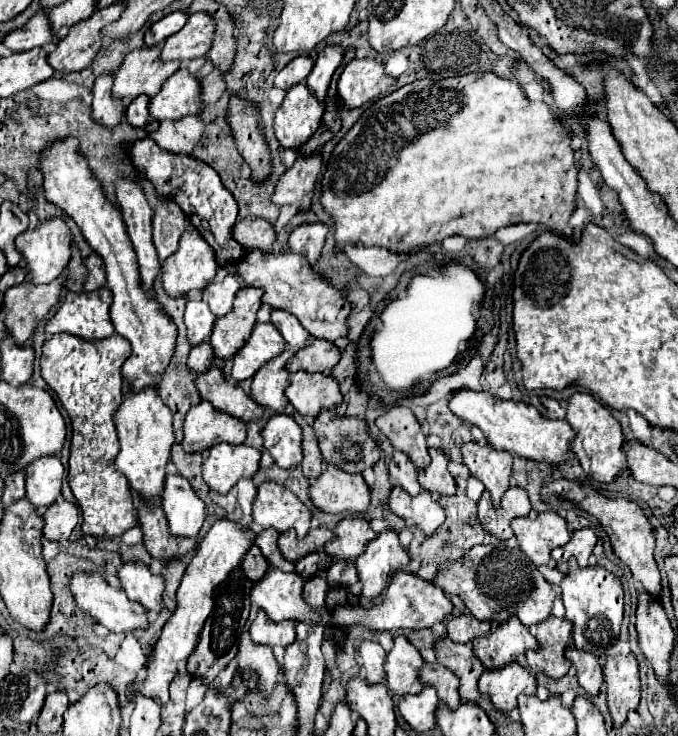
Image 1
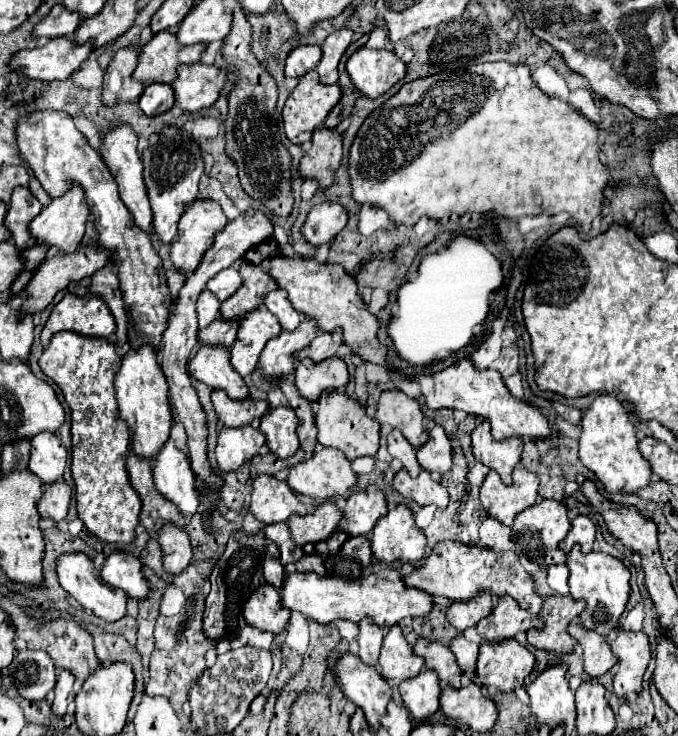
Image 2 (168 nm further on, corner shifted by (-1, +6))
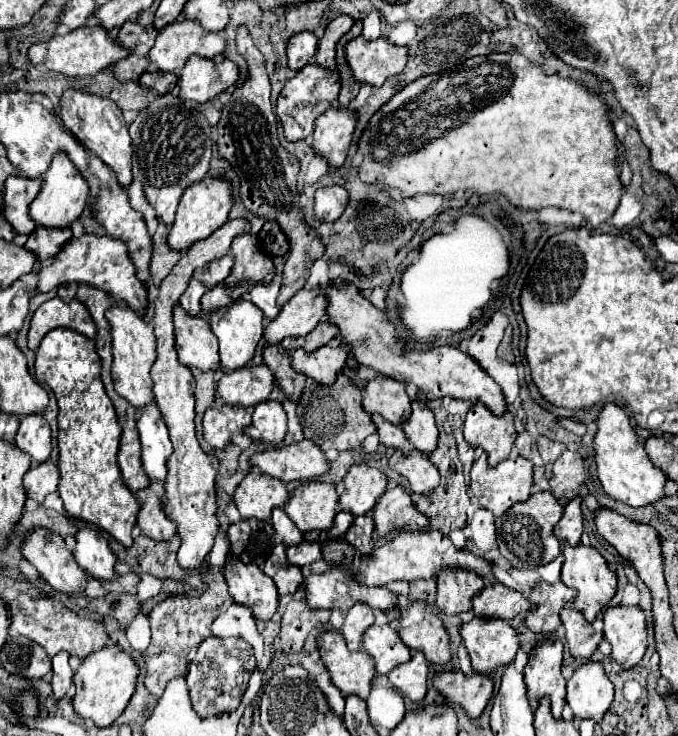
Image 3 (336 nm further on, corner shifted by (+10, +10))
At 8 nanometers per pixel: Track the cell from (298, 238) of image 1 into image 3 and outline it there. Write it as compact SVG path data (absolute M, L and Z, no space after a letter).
M330 185L330 187L322 187L316 191L316 217L320 221L328 221L334 223L346 209L350 197L348 191L342 185Z

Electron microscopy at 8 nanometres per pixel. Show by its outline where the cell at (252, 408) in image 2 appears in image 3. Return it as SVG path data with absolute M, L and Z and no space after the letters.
M252 365L242 367L238 371L230 371L222 375L218 381L218 399L224 403L240 405L240 407L254 407L270 397L274 387L274 373L268 365Z

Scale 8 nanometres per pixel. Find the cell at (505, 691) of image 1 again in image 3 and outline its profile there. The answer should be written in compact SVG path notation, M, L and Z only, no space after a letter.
M474 617L460 625L460 635L476 673L492 673L496 667L512 663L518 651L516 631L504 619Z

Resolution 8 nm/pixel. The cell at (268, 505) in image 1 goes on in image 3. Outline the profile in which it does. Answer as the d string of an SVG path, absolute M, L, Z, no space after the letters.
M250 471L234 491L234 503L242 513L242 519L268 521L274 507L282 507L288 501L288 491L282 481L268 477L266 473Z

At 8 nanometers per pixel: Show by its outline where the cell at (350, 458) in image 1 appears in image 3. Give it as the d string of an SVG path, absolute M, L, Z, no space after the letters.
M344 373L336 379L334 385L316 385L316 381L308 381L302 393L302 401L298 403L298 417L302 419L304 435L318 447L332 447L336 451L346 451L346 449L356 449L360 443L376 433L376 427L372 425L370 415L362 409L362 391L360 387L346 377Z

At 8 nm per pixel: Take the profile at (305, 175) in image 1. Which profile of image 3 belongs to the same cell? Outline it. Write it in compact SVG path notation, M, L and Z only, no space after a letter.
M332 107L316 119L312 145L332 167L342 167L358 125L358 113L346 107Z

